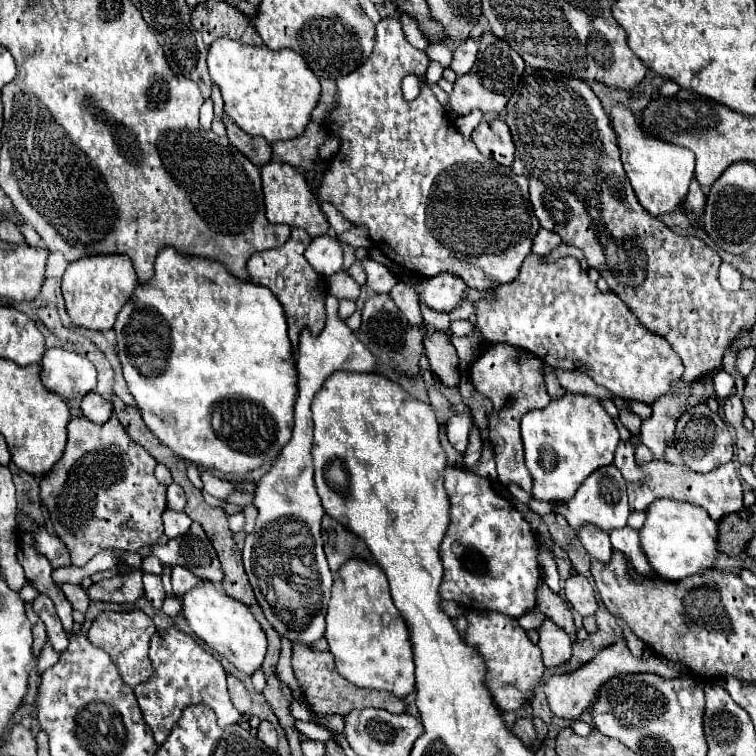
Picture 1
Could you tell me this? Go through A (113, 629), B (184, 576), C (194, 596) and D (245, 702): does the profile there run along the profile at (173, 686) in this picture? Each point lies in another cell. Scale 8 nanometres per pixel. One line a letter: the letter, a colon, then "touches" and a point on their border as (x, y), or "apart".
A: touches (149, 660)
B: apart
C: touches (205, 646)
D: touches (229, 696)

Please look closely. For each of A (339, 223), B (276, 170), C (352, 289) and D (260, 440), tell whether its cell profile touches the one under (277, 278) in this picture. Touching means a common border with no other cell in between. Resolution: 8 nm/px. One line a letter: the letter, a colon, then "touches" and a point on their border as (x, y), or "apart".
A: apart
B: touches (303, 230)
C: touches (326, 286)
D: touches (281, 306)

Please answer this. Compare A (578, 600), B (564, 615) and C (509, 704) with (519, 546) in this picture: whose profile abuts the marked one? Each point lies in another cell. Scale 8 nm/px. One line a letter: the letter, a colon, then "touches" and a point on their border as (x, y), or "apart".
A: apart
B: touches (535, 594)
C: touches (493, 611)

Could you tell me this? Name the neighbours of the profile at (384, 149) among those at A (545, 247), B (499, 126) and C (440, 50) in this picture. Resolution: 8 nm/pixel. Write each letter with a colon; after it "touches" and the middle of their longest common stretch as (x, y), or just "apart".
A: touches (533, 239)
B: touches (488, 156)
C: touches (427, 56)

